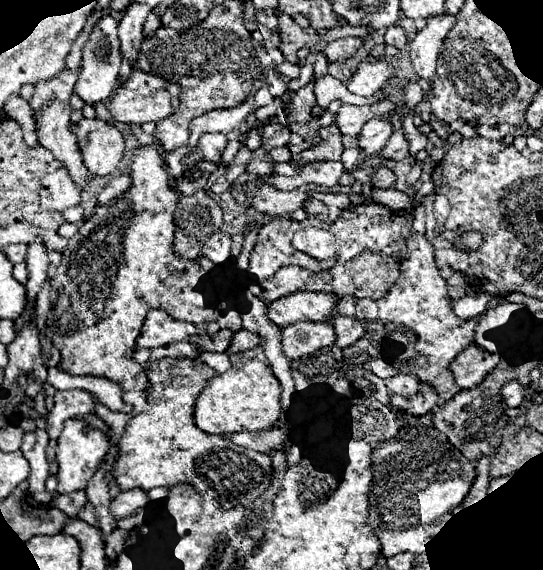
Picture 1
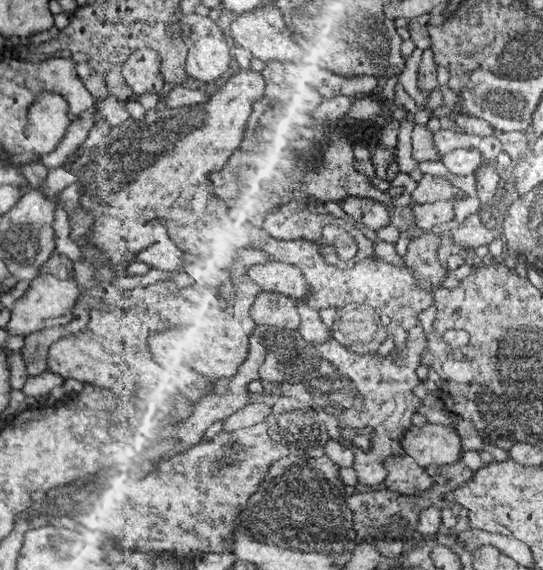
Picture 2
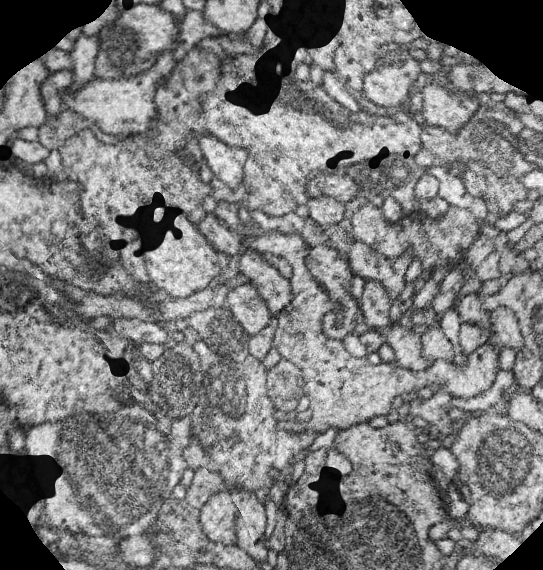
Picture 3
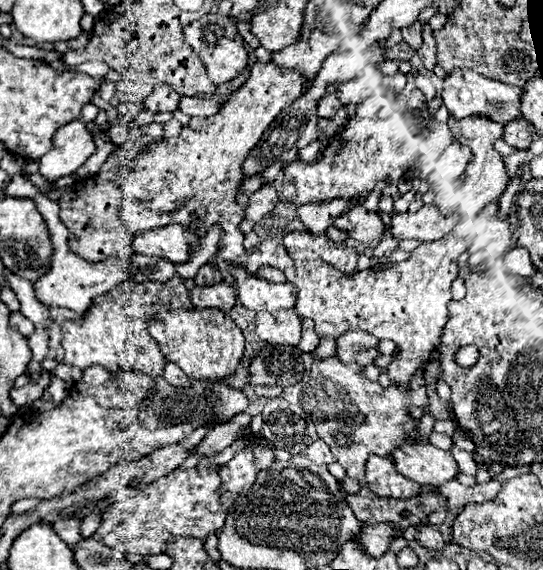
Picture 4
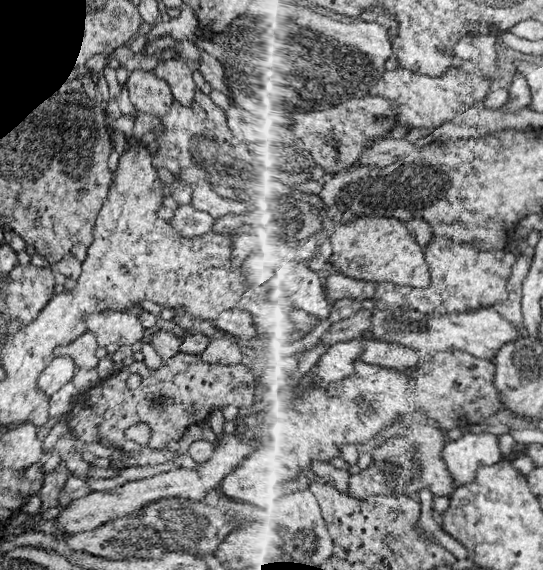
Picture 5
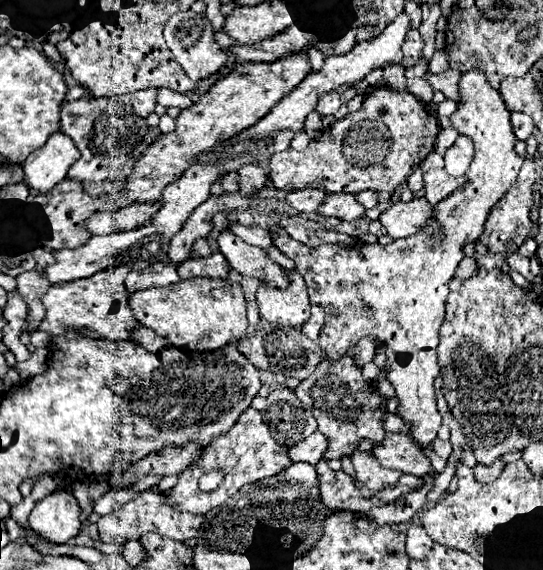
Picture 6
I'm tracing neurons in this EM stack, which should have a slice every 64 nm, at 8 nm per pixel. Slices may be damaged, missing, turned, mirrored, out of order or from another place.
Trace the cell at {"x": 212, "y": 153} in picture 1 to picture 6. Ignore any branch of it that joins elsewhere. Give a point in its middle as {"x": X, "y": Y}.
{"x": 329, "y": 104}

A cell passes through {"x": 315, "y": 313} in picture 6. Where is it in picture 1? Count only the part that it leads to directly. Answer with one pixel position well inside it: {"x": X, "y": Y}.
{"x": 349, "y": 331}

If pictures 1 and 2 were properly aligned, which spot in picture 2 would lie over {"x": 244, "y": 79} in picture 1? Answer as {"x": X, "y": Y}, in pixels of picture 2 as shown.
{"x": 370, "y": 65}

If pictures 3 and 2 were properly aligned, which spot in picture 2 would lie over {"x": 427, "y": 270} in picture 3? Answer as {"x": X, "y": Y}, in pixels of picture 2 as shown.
{"x": 374, "y": 152}

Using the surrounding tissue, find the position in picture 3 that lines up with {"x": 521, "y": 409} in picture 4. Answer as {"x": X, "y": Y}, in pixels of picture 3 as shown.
{"x": 338, "y": 533}

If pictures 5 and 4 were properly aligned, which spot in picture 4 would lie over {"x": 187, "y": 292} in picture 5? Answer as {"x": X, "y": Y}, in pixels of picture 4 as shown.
{"x": 344, "y": 281}

